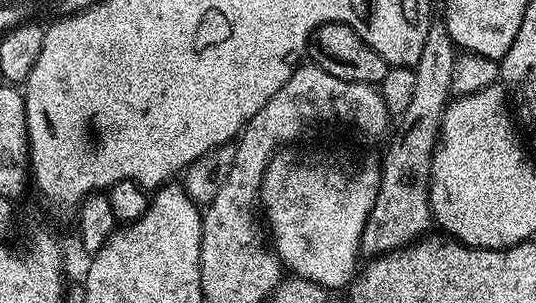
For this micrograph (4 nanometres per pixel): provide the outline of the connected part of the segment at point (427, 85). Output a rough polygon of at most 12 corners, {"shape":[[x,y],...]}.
{"shape":[[430,21],[405,128],[381,159],[364,255],[431,226],[429,182],[458,47]]}

